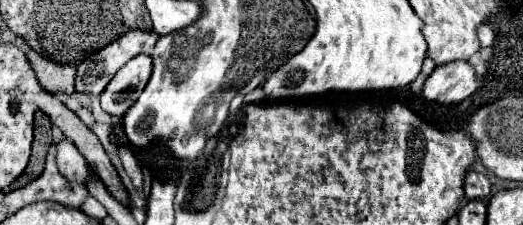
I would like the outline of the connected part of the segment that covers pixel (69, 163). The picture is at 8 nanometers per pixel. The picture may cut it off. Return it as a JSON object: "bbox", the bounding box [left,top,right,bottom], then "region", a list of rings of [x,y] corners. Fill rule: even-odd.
{"bbox":[56,137,90,183],"region":[[[66,137],[56,143],[56,165],[58,165],[58,171],[66,179],[78,181],[78,183],[88,181],[90,167],[86,163],[86,159],[80,155],[80,151],[76,149],[76,145]]]}

